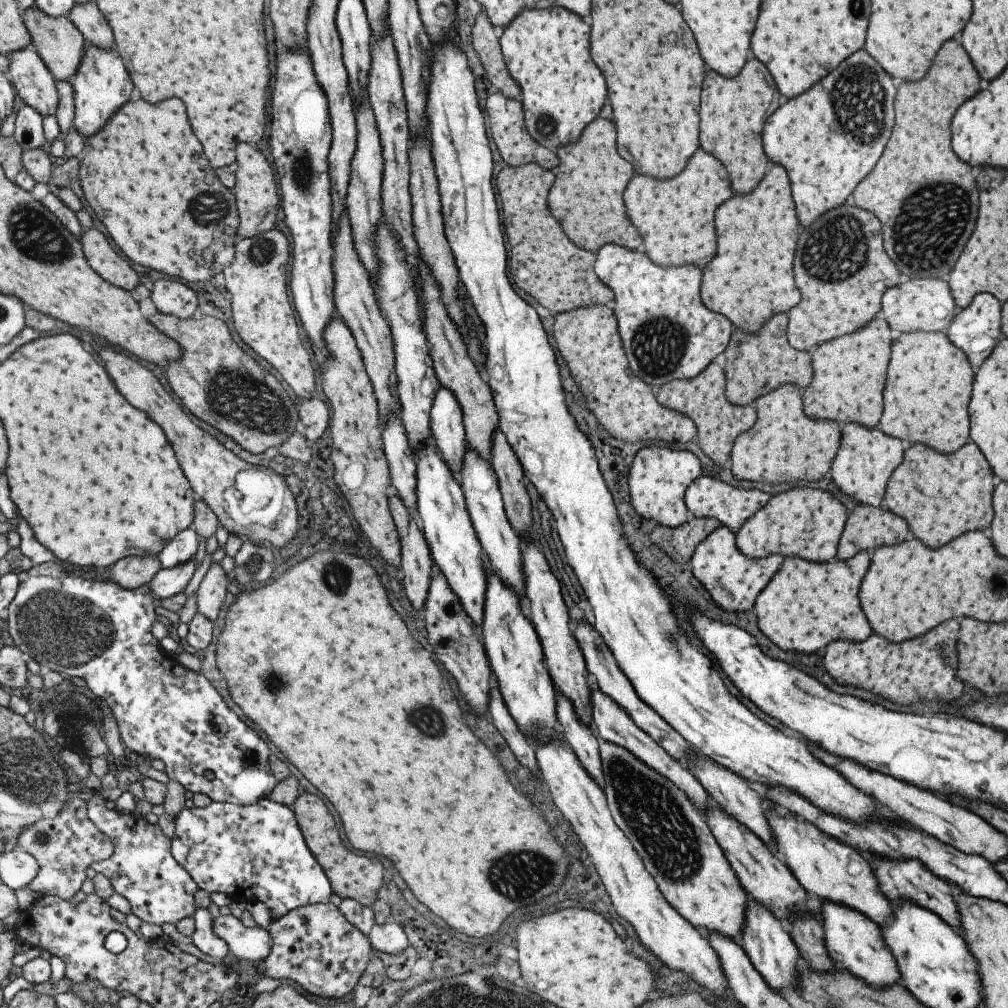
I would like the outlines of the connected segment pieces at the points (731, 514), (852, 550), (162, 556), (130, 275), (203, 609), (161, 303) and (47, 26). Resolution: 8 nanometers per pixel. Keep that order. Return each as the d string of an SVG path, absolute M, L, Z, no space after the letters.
M699 476L686 488L684 492L684 503L688 508L690 516L697 519L709 518L715 519L721 525L727 527L735 534L741 525L760 508L767 504L769 496L763 492L757 492L757 489L747 490L741 487L729 486L716 478L708 476Z
M856 504L844 522L837 544L837 558L847 560L853 558L859 550L899 544L905 536L905 522L893 516L892 512Z
M189 526L175 534L156 554L156 557L158 558L160 568L166 569L193 559L196 550L196 532Z
M95 228L85 230L79 240L86 263L106 283L129 291L137 284L137 274L131 269L127 261L123 260L107 238Z
M218 562L211 563L207 572L201 577L197 593L197 611L211 622L219 614L229 578Z
M169 277L156 280L149 297L160 313L180 319L198 314L195 293L181 282L169 280Z
M29 6L23 10L22 21L30 36L30 43L36 48L47 70L55 81L69 81L69 77L78 69L85 46L83 35L67 16L50 17L39 7Z

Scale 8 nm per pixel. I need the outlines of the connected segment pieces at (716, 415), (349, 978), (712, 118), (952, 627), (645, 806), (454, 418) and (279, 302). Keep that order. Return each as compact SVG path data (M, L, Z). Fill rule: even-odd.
M711 361L692 379L672 380L655 389L656 401L669 410L690 418L697 434L696 445L719 467L730 458L730 450L737 434L745 432L755 422L755 410L745 406L733 406L724 395L723 369Z
M330 901L291 909L273 920L266 931L272 942L269 954L263 960L266 980L273 983L278 978L290 978L305 992L321 998L340 999L351 992L372 954L366 935L351 926Z
M752 57L733 78L707 72L701 84L699 106L699 146L725 166L733 192L749 194L767 172L767 158L761 150L763 122L779 106L779 92L769 72Z
M949 620L935 626L927 634L901 644L889 644L875 634L871 634L861 644L839 640L825 646L823 666L837 684L863 688L889 702L903 705L921 700L951 702L957 700L961 692L966 689L965 684L954 673L957 667L955 634L957 634L957 622ZM939 656L951 656L951 658L939 658Z
M599 740L598 751L604 778L604 795L611 818L618 826L635 852L639 855L645 870L655 881L663 898L705 937L717 933L725 938L738 941L744 925L744 914L749 896L739 884L731 870L721 847L711 834L703 814L674 784L635 758L628 750L616 744Z
M440 386L429 411L431 441L454 478L462 469L466 452L464 426L458 402L450 390Z
M275 229L259 233L251 238L237 238L234 244L233 262L222 270L223 290L231 294L230 309L233 328L241 340L259 358L263 358L269 366L273 366L281 380L293 392L307 400L315 388L315 374L309 356L299 340L297 322L289 304L289 298L283 290L287 282L287 268L279 268L289 264L289 246L285 236Z

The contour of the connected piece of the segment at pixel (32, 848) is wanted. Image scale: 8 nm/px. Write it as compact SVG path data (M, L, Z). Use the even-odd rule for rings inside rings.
M79 797L68 798L57 816L43 818L27 827L17 839L19 845L37 861L37 874L28 887L43 895L57 895L68 901L85 877L85 868L106 859L113 852L111 839L105 836L86 815L86 802Z

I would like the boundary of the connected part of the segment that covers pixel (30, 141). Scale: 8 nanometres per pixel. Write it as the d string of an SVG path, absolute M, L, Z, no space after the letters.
M21 104L15 114L12 135L23 151L43 146L46 138L42 129L42 116L33 107Z

